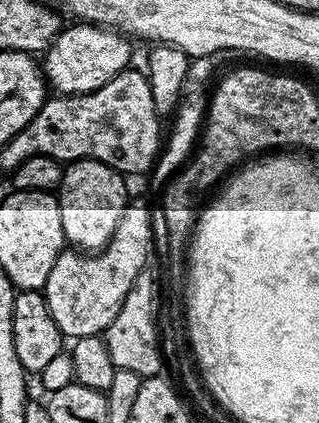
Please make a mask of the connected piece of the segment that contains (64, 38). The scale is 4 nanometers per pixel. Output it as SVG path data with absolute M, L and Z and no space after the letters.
M78 21L73 24L63 26L58 36L54 38L54 42L46 48L44 52L44 74L47 84L51 88L54 87L59 96L63 95L87 95L96 89L100 89L100 85L108 85L108 81L112 81L112 77L116 77L120 72L127 70L131 66L130 63L130 43L131 40L127 36L101 25Z

